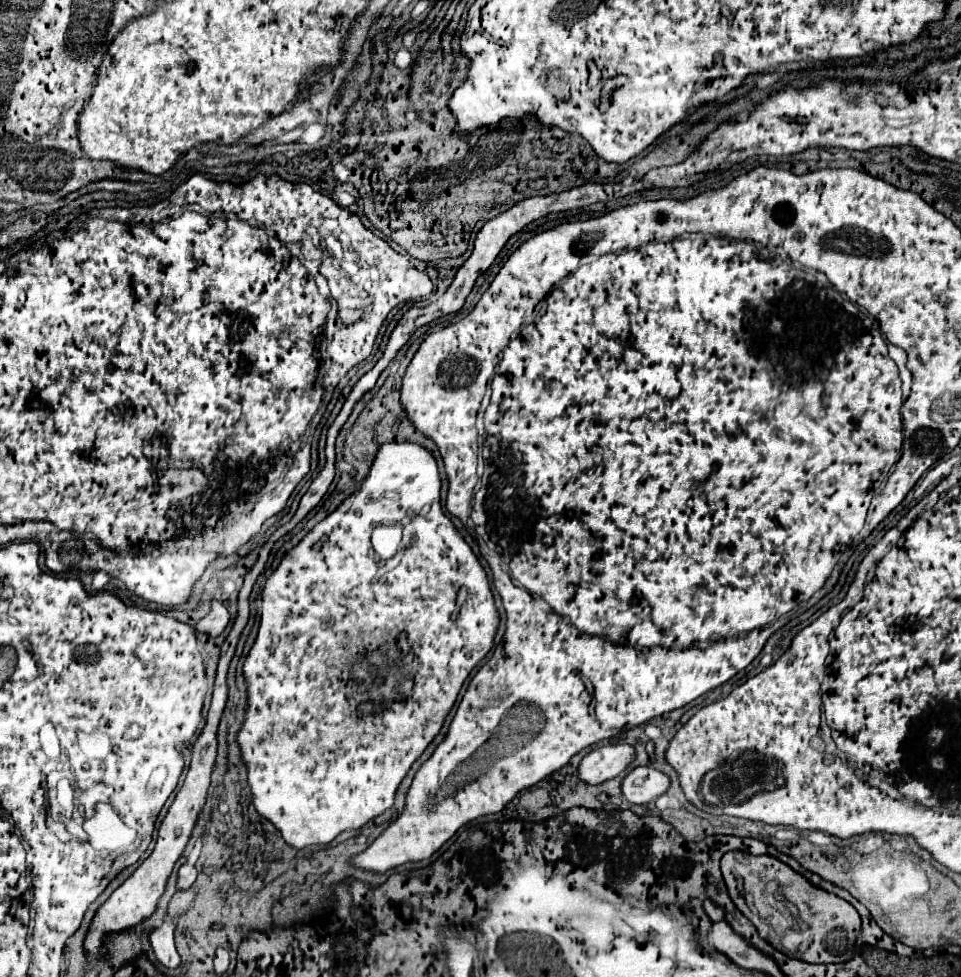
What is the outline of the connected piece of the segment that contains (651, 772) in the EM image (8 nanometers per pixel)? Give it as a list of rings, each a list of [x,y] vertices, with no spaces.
[[[636,767],[632,769],[624,781],[622,791],[630,803],[648,803],[666,793],[670,785],[670,777],[654,767]]]

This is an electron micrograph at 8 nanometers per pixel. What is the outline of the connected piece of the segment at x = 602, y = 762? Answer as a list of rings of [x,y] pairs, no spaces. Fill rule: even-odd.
[[[606,745],[590,751],[580,763],[580,779],[592,785],[620,775],[636,759],[632,745]]]

